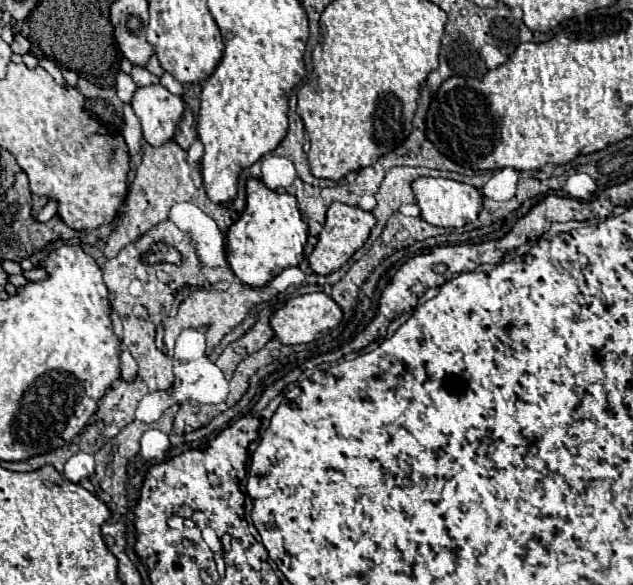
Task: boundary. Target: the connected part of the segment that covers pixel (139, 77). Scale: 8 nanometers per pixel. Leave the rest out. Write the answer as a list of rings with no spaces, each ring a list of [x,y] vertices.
[[[132,68],[130,76],[132,76],[132,80],[134,80],[134,84],[136,84],[138,88],[144,88],[144,86],[150,86],[150,84],[158,84],[158,82],[160,82],[160,80],[158,80],[154,74],[150,74],[146,68]]]

